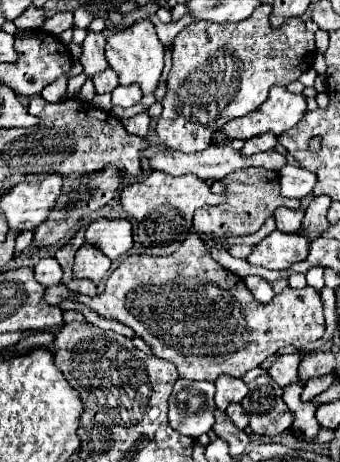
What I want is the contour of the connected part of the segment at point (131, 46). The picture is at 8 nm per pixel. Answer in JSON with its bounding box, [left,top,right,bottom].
[106,19,164,95]

